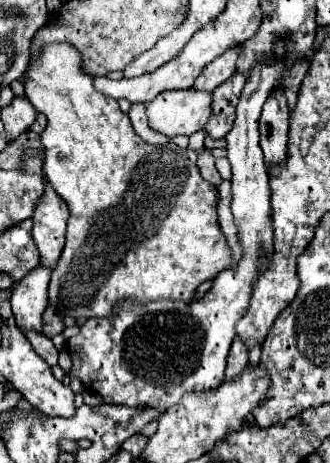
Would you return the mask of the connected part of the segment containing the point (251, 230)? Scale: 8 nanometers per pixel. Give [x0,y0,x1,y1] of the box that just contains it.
[67,61,281,413]

